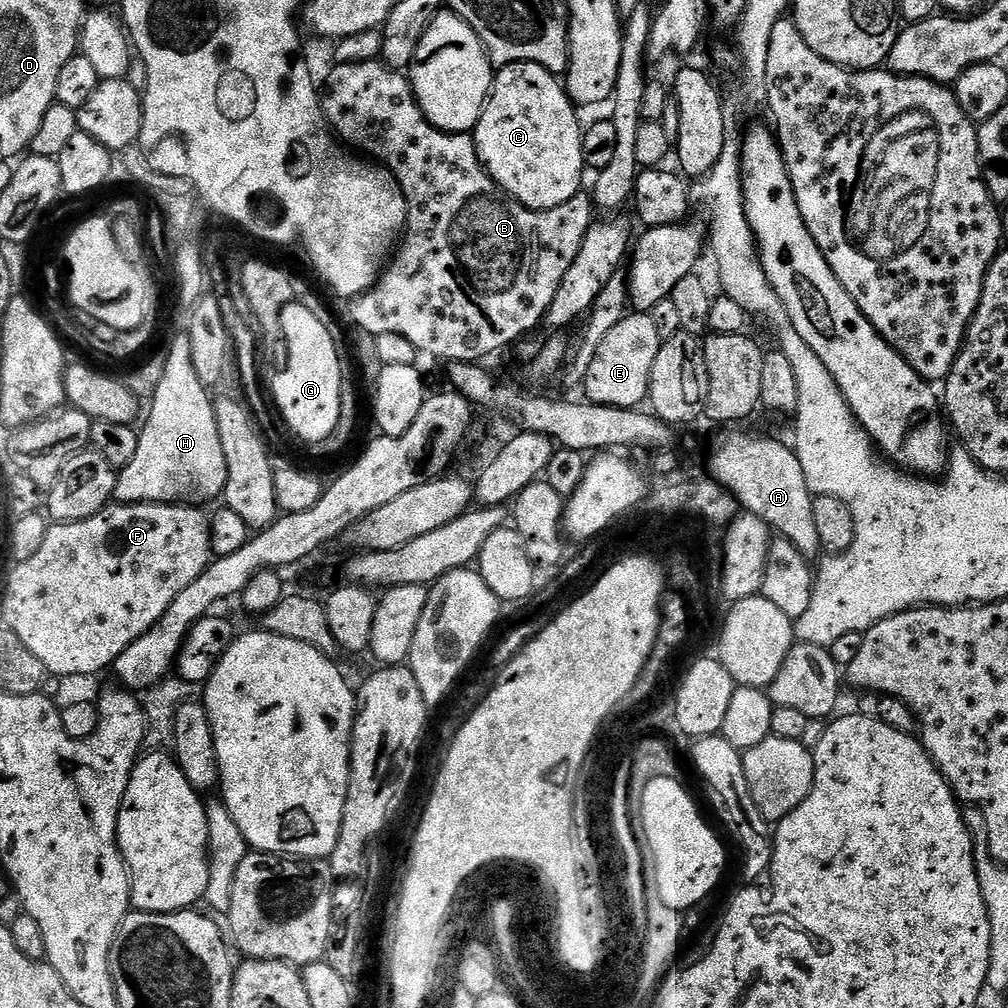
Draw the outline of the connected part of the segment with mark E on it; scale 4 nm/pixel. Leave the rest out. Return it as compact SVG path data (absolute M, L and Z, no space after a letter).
M629 313L614 329L610 330L587 370L582 381L587 401L619 408L634 408L645 403L649 376L663 341L649 313Z

